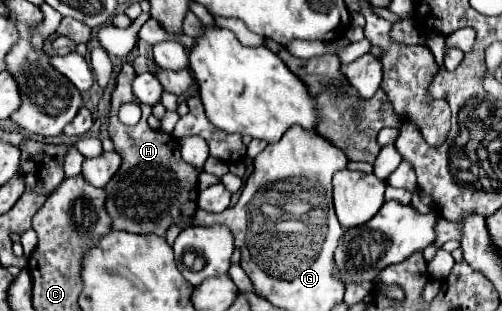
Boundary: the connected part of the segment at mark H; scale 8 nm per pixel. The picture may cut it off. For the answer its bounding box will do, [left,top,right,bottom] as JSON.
[105,63,199,237]

